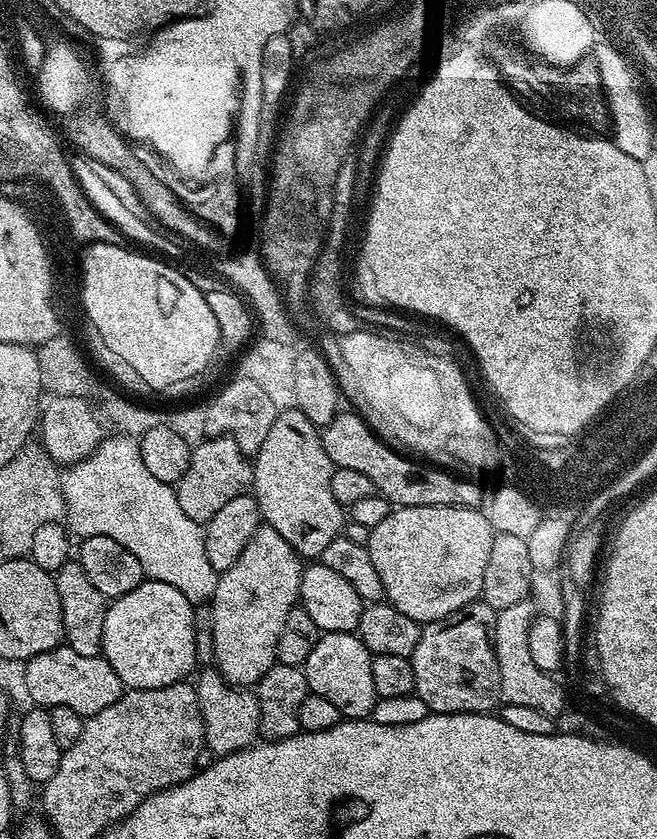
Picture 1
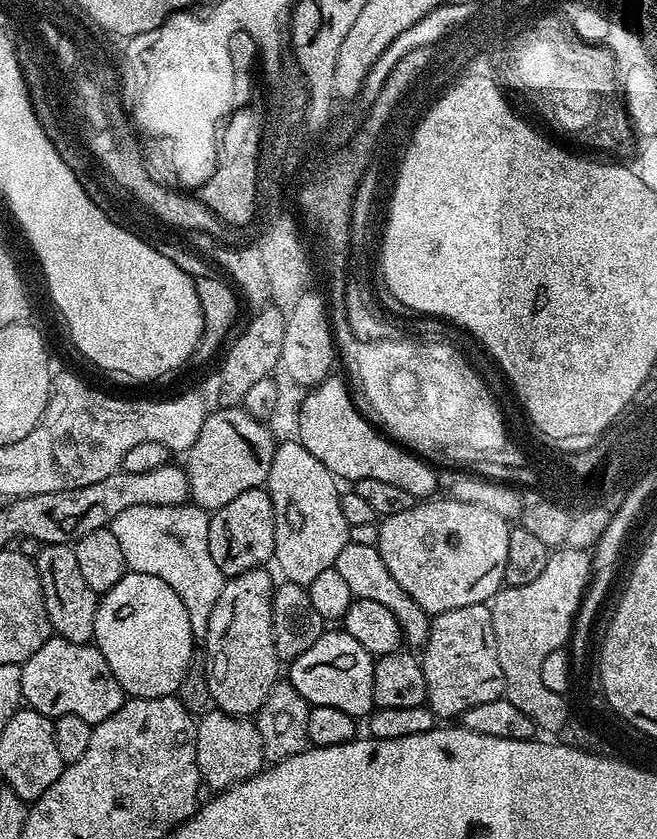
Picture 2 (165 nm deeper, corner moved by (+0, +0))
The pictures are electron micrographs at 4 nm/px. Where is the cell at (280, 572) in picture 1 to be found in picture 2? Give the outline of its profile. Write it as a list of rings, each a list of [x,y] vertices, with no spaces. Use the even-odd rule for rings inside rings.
[[[267,567],[251,568],[237,576],[225,579],[222,594],[214,602],[214,611],[210,613],[210,622],[206,634],[202,637],[202,651],[206,662],[206,682],[210,686],[212,704],[219,711],[231,716],[255,717],[260,711],[266,694],[281,679],[282,662],[274,650],[274,626],[272,625],[272,590],[274,579]]]

